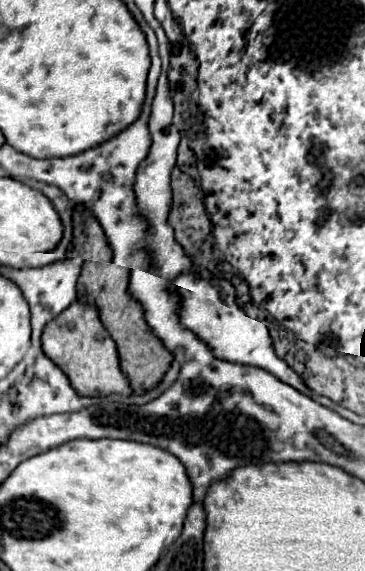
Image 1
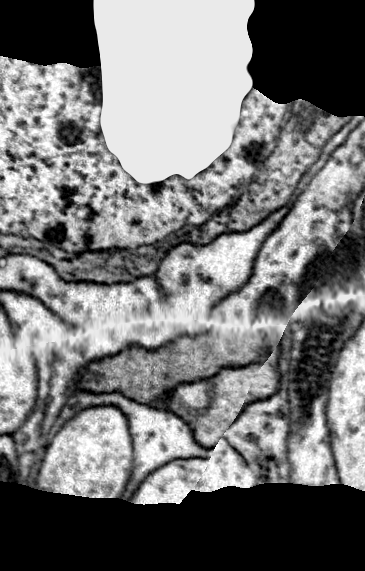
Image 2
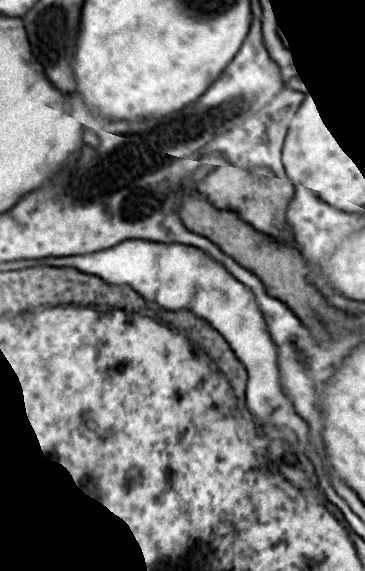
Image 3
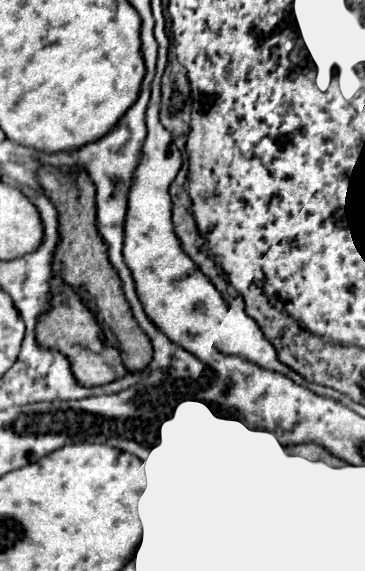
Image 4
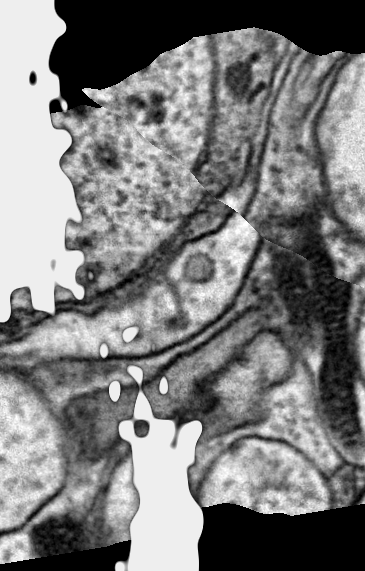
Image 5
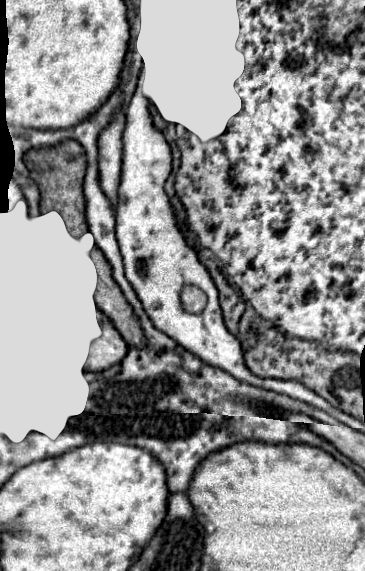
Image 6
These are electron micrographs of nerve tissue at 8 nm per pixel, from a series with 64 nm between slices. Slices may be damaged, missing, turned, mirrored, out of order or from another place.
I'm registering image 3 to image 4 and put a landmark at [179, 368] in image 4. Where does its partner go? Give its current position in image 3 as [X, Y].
[154, 223]

